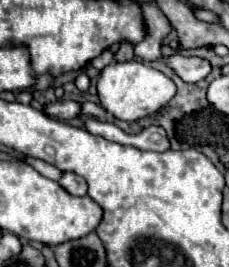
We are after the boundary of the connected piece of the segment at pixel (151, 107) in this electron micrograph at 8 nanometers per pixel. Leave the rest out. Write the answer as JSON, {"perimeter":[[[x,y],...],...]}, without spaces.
{"perimeter":[[[140,60],[108,64],[100,72],[96,86],[102,108],[120,120],[142,120],[146,116],[152,116],[176,96],[176,84],[166,74]]]}

